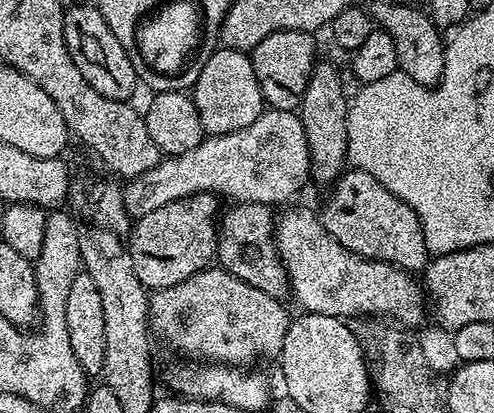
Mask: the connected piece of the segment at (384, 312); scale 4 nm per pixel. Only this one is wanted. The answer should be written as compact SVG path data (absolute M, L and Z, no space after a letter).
M292 207L277 218L276 248L289 275L291 298L297 299L309 315L376 316L404 321L400 319L420 315L424 303L426 307L426 291L415 274L393 263L363 259L350 253L350 249L338 245L338 241L326 233L323 218L308 207Z

